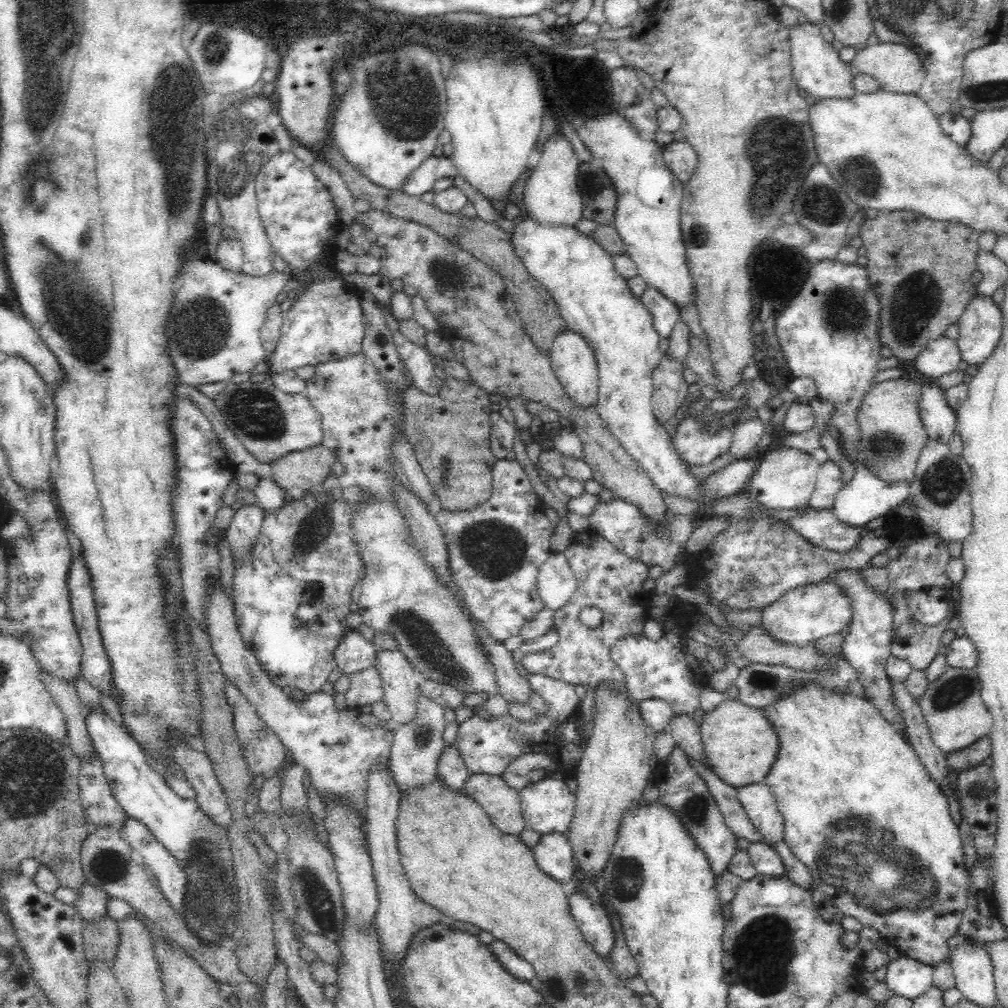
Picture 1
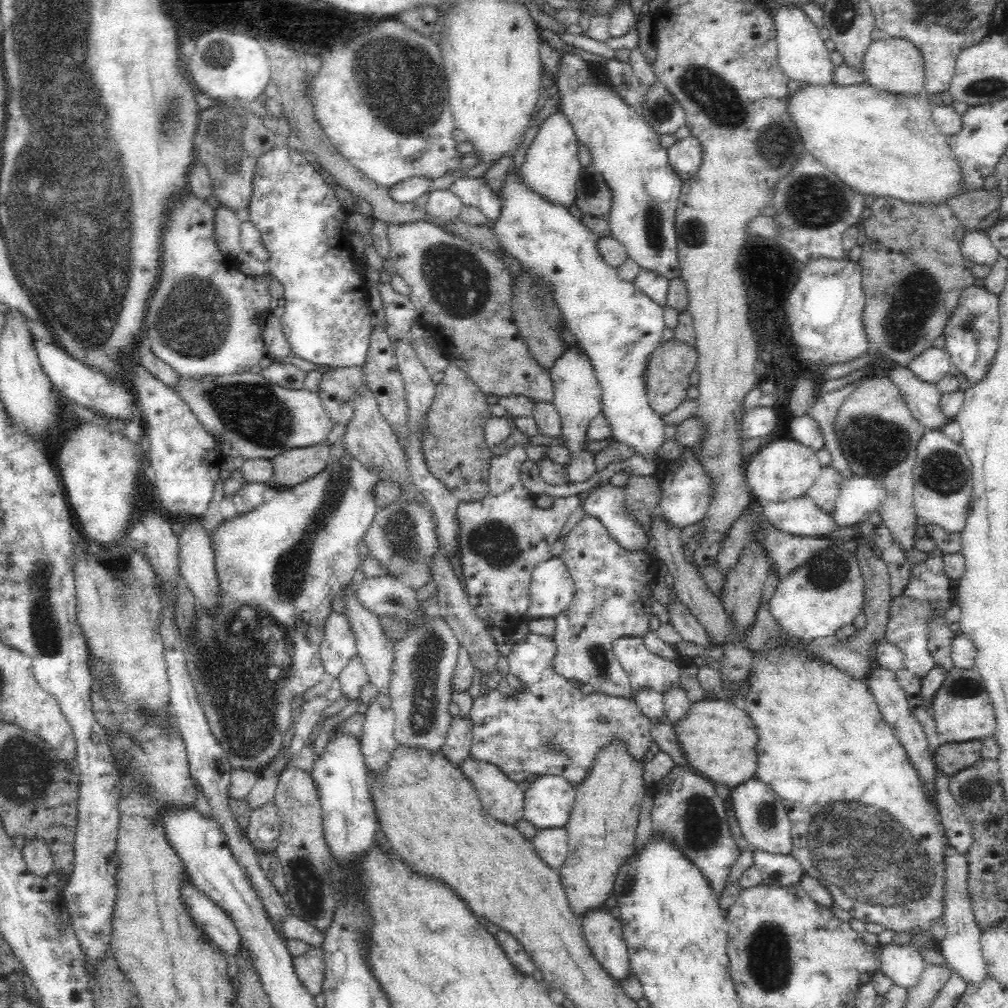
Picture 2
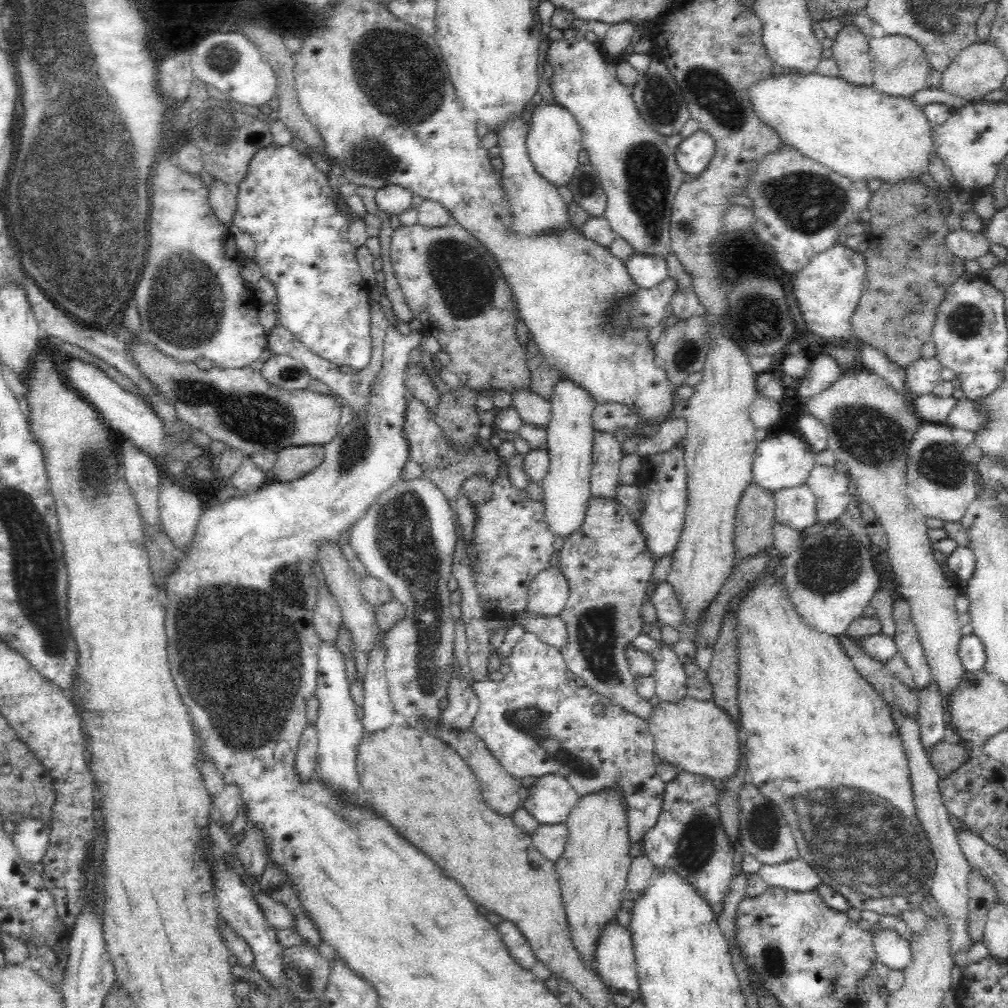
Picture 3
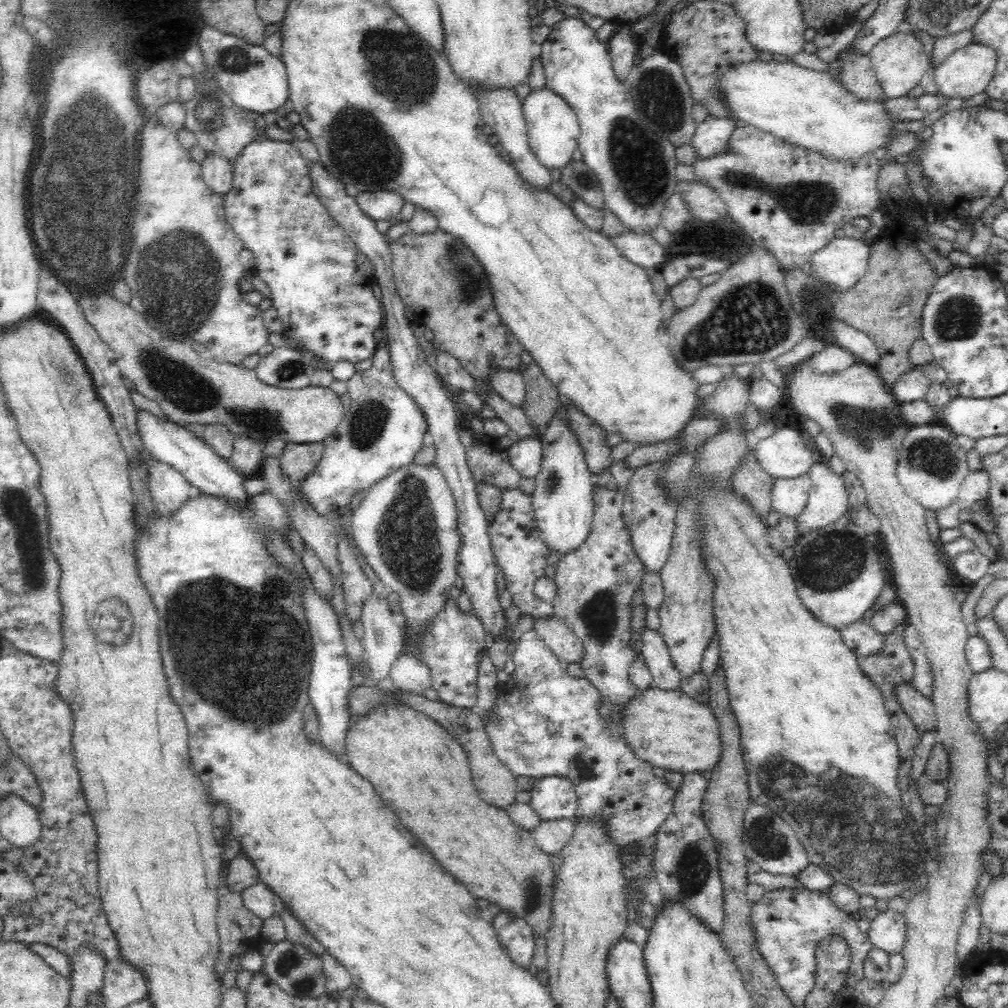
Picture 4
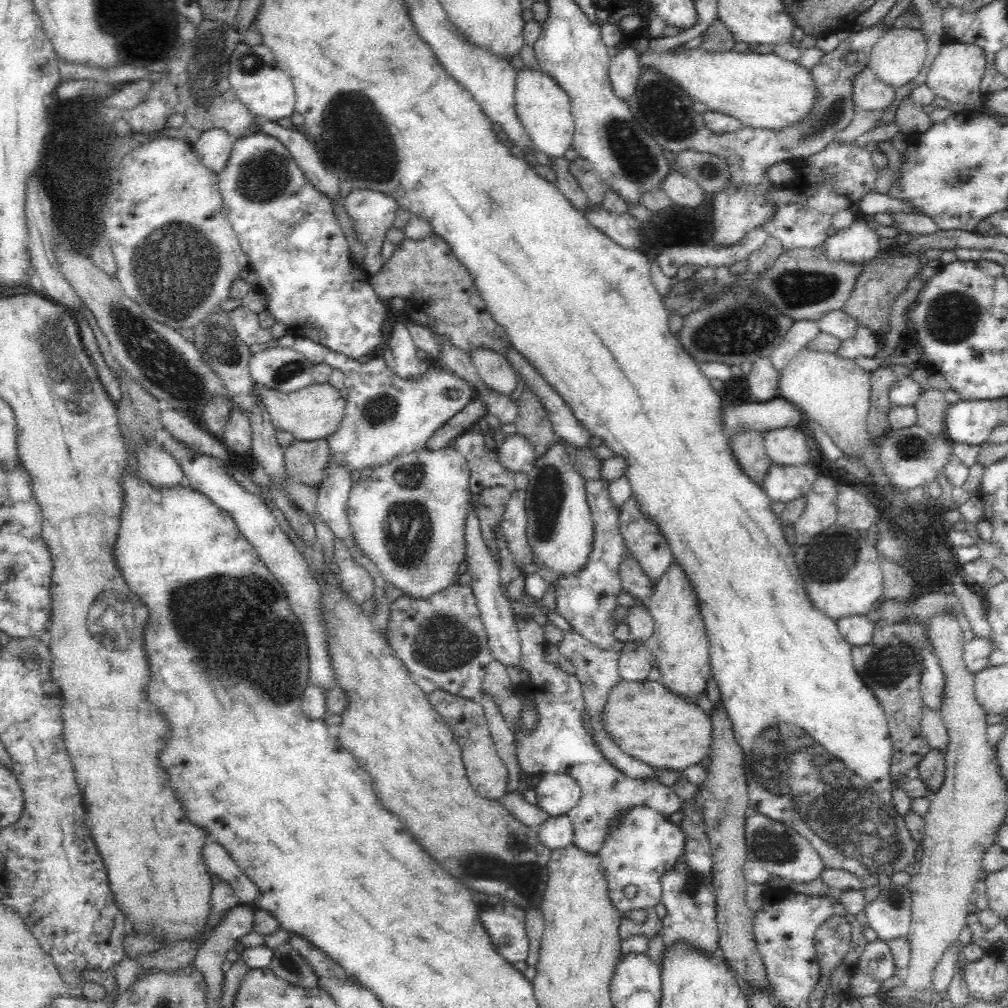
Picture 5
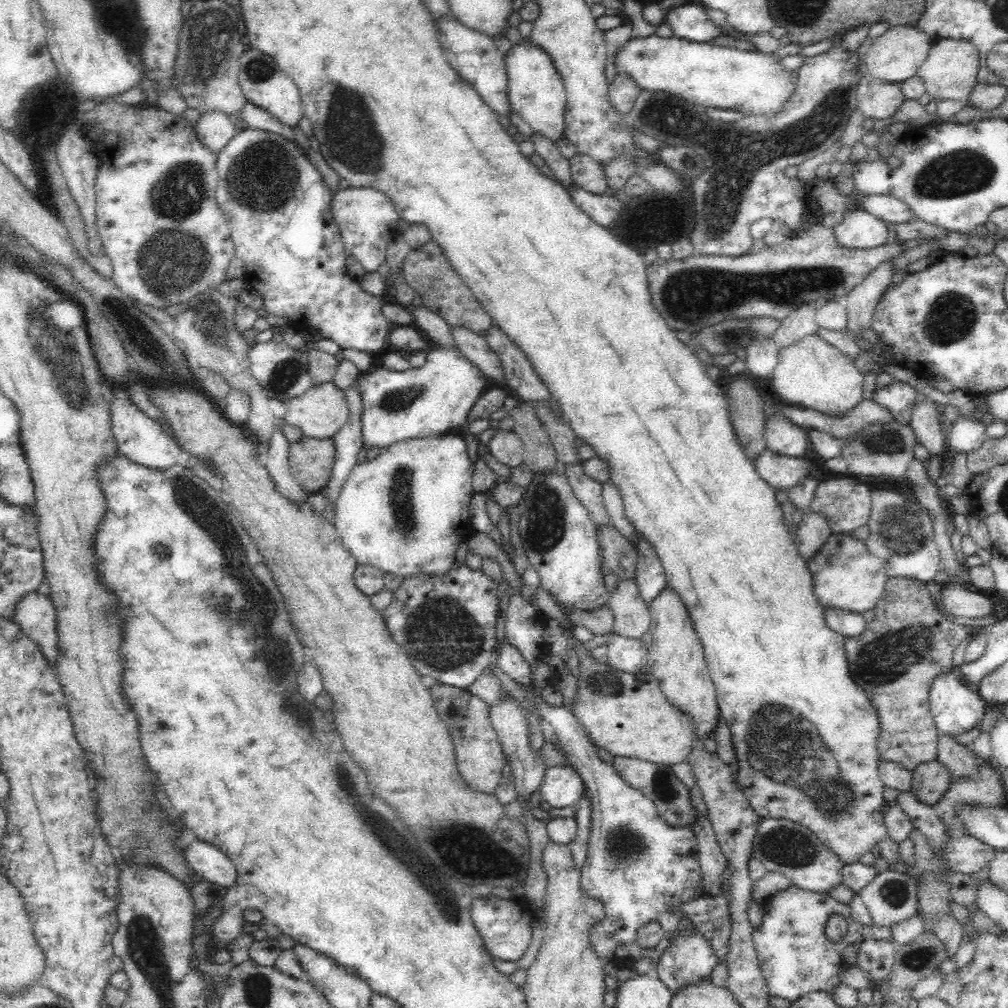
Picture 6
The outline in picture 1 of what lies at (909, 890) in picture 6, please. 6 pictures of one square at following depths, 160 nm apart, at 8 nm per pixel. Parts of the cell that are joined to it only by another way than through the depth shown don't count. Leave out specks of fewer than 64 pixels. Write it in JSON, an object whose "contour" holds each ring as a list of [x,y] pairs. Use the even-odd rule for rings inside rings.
{"contour":[[[901,955],[888,961],[887,968],[884,982],[892,995],[914,1000],[933,986],[933,965]]]}

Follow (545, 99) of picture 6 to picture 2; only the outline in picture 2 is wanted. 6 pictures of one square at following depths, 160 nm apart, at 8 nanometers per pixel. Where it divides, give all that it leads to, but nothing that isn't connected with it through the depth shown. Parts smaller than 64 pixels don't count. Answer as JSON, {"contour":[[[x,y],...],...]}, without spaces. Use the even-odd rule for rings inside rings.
{"contour":[[[561,110],[544,119],[536,137],[530,144],[522,166],[522,181],[542,199],[560,207],[570,208],[575,204],[577,180],[583,166],[578,159],[578,142],[568,117]]]}

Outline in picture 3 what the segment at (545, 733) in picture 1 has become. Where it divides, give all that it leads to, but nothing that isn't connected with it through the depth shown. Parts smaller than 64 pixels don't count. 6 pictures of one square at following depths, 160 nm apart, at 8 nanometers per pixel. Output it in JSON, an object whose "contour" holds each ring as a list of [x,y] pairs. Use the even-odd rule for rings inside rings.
{"contour":[[[526,631],[515,645],[505,660],[509,672],[503,680],[478,680],[472,684],[479,704],[472,731],[484,741],[486,748],[504,770],[519,780],[526,776],[560,775],[568,780],[580,796],[606,788],[621,790],[627,808],[630,841],[642,842],[644,834],[658,820],[665,784],[654,771],[654,739],[649,724],[624,707],[614,704],[606,696],[592,689],[578,687],[575,681],[569,680],[560,649],[544,643],[537,634]],[[595,704],[604,704],[602,716],[592,712]]]}

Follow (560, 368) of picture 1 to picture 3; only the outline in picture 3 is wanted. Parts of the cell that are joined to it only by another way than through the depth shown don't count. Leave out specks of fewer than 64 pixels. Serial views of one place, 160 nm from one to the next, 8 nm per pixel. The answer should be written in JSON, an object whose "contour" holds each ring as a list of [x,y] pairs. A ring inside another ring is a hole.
{"contour":[[[560,377],[558,383],[556,383],[553,388],[554,391],[549,397],[552,416],[547,427],[547,451],[549,452],[550,466],[548,474],[540,484],[544,491],[542,502],[546,505],[546,512],[544,512],[545,522],[549,524],[550,530],[552,530],[555,536],[564,537],[580,528],[580,524],[582,524],[587,510],[588,500],[591,498],[590,480],[593,467],[592,459],[595,434],[593,430],[593,420],[591,418],[597,403],[586,389],[580,387],[578,383],[572,381],[572,379],[568,377]]]}

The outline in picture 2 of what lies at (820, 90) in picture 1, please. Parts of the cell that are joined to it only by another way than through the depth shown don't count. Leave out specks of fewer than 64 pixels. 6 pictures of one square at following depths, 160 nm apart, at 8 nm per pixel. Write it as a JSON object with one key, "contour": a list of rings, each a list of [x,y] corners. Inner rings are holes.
{"contour":[[[796,5],[781,7],[773,16],[776,22],[776,44],[778,62],[782,72],[789,80],[804,82],[810,86],[834,84],[834,63],[830,59],[830,52],[820,38],[819,30],[807,18],[806,14]]]}

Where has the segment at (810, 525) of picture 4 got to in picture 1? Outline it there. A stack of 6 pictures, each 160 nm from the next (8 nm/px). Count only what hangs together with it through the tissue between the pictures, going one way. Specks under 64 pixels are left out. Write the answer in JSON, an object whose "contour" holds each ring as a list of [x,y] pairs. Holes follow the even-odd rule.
{"contour":[[[828,459],[820,465],[813,496],[809,502],[811,509],[833,508],[834,500],[836,500],[838,492],[843,487],[840,476],[842,476],[842,470],[835,461]]]}

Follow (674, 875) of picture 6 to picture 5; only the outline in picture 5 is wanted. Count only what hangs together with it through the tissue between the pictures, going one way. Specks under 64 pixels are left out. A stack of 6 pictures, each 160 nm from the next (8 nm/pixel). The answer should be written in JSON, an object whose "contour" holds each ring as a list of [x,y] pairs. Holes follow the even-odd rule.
{"contour":[[[632,807],[619,816],[609,832],[609,837],[600,854],[600,861],[606,873],[606,881],[610,887],[610,901],[614,908],[622,913],[619,935],[626,940],[634,934],[644,934],[649,939],[656,936],[658,930],[663,930],[663,923],[656,915],[655,906],[661,902],[661,879],[684,853],[685,838],[682,829],[672,823],[670,818],[648,807]],[[633,884],[638,886],[638,894],[634,900],[624,896],[624,888]],[[632,910],[642,910],[648,915],[644,922],[633,922],[628,915]]]}

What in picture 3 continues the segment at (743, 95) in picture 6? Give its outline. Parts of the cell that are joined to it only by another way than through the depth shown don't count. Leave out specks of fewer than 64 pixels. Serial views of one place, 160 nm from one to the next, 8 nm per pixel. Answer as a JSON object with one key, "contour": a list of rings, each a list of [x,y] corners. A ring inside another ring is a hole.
{"contour":[[[783,72],[780,76],[771,76],[770,78],[759,80],[749,88],[749,98],[755,113],[768,125],[773,128],[786,145],[799,150],[804,156],[826,166],[829,170],[837,172],[852,181],[871,181],[880,180],[882,183],[904,183],[906,181],[919,181],[919,176],[929,173],[929,164],[931,157],[935,152],[935,144],[932,140],[933,126],[924,114],[923,107],[918,106],[911,97],[890,96],[884,92],[876,90],[871,86],[856,85],[844,80],[842,77],[829,77],[818,73],[794,73]]]}

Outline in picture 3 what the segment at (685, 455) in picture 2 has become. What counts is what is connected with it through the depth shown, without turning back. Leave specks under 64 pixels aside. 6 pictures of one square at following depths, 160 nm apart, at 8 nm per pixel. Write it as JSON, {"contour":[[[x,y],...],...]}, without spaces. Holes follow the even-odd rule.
{"contour":[[[678,445],[670,450],[648,455],[643,458],[638,480],[644,508],[640,512],[637,525],[646,539],[649,551],[657,560],[672,552],[677,545],[684,528],[686,508],[688,508],[687,468],[685,467],[685,449]]]}

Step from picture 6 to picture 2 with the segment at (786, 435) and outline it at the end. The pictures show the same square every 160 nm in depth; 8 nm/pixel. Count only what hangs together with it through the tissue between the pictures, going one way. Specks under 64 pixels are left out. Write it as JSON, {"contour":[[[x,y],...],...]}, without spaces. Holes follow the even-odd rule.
{"contour":[[[773,438],[750,456],[745,473],[754,498],[760,502],[776,503],[807,496],[808,489],[822,469],[816,451],[796,440]]]}

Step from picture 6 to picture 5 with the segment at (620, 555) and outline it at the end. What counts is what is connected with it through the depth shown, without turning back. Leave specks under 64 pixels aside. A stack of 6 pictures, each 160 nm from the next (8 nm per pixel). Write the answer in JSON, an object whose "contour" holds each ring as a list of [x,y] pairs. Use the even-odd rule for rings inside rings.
{"contour":[[[626,554],[620,563],[620,578],[623,590],[635,598],[648,600],[655,591],[656,581],[642,570],[640,563],[631,554]]]}

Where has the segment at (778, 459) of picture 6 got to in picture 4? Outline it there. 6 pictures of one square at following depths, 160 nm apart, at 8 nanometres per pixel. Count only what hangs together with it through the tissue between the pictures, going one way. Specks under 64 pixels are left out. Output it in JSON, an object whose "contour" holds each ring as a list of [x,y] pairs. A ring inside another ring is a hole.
{"contour":[[[808,473],[796,478],[779,478],[774,481],[772,493],[772,508],[781,518],[798,518],[804,514],[808,502],[808,491],[812,481]]]}

